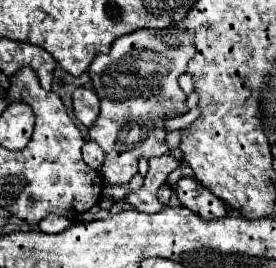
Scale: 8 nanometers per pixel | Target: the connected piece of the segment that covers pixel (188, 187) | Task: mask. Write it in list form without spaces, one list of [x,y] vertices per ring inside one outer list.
[[[181,179],[175,193],[179,195],[179,201],[183,207],[193,209],[201,215],[201,219],[221,219],[227,217],[227,207],[221,199],[217,199],[209,189],[205,189],[195,179]]]

